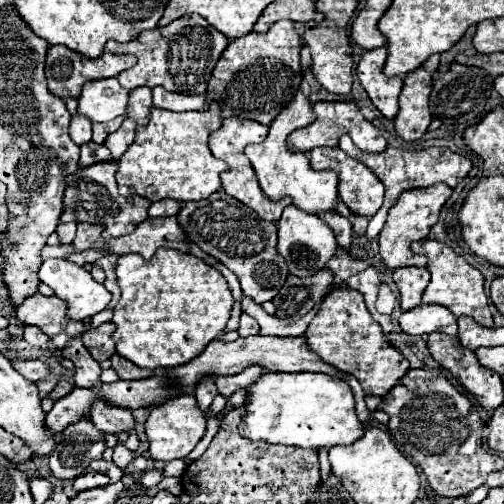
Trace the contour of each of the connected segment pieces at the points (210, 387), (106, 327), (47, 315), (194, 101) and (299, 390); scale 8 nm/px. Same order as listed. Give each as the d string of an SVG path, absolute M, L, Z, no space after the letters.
M204 379L204 383L200 383L200 387L196 387L196 391L194 391L198 407L202 411L208 411L212 401L214 401L214 397L216 397L216 393L218 391L216 391L216 385L214 385L214 379Z
M106 321L102 323L100 327L94 327L94 329L88 329L84 335L82 335L82 343L84 347L90 351L90 355L102 363L106 359L110 359L116 351L114 351L114 341L112 341L112 333L114 333L116 325L112 321Z
M36 293L18 307L16 319L22 325L38 325L54 341L56 349L64 349L66 343L80 337L88 329L88 323L70 319L66 311L68 305L62 303L62 299L56 295L44 297Z
M164 87L152 89L152 103L154 107L168 109L168 111L198 111L204 107L204 95L180 95L166 91Z
M266 373L252 387L246 389L246 417L240 423L240 435L252 441L268 441L282 445L296 445L306 449L330 449L334 445L354 443L364 435L364 423L356 415L352 389L346 381L326 373Z

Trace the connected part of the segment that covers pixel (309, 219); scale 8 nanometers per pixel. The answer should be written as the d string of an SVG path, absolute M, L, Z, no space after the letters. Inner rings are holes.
M288 205L284 209L284 213L278 221L276 251L286 259L290 275L296 275L296 277L314 275L316 271L326 267L328 259L336 253L336 249L338 249L338 245L336 245L336 237L332 233L332 229L326 223L322 223L322 219L318 215L308 215L294 205Z

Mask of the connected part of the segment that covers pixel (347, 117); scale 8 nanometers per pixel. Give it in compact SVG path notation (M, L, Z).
M318 101L318 103L314 103L312 109L316 113L316 121L310 123L308 127L302 127L302 129L296 129L294 133L290 133L290 137L288 137L288 149L290 151L308 153L314 147L322 147L322 145L336 147L338 139L344 133L348 133L352 137L352 141L356 143L356 147L360 147L366 153L382 153L386 149L388 143L382 137L382 133L370 121L364 119L360 109L352 101Z

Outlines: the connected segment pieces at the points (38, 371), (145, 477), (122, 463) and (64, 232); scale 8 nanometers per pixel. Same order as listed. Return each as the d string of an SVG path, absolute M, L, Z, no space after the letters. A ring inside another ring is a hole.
M14 359L12 365L20 375L24 375L30 381L40 381L40 379L44 379L48 375L48 365L42 363L40 359L26 359L26 361Z
M153 468L143 473L140 482L144 487L150 488L160 483L163 478L163 471Z
M118 443L116 447L114 447L114 463L120 467L120 469L126 469L130 463L132 463L132 459L134 459L134 451L130 451L126 445L122 445L122 443Z
M60 223L58 229L56 229L56 233L60 235L60 241L64 245L68 245L68 243L72 243L72 239L76 235L76 223Z

